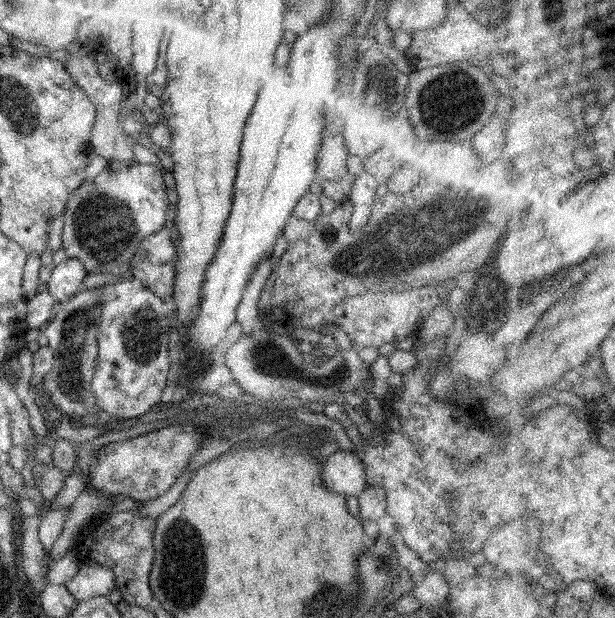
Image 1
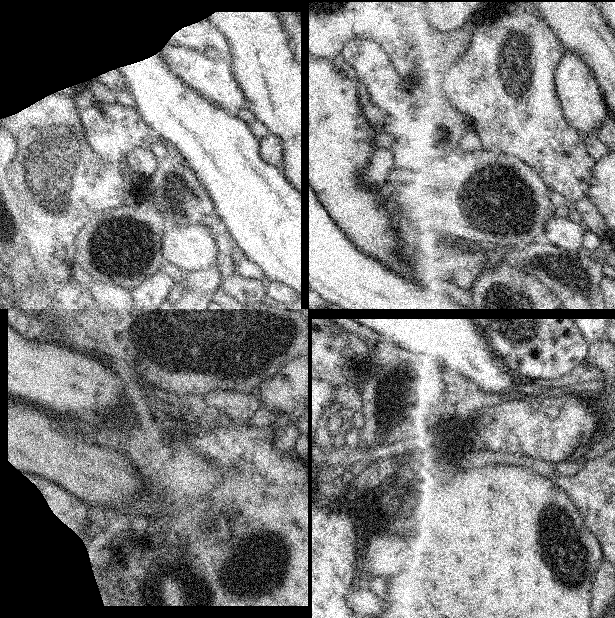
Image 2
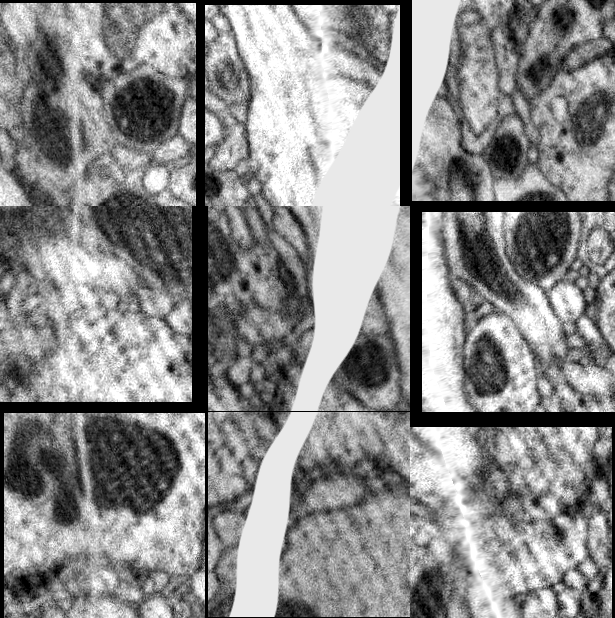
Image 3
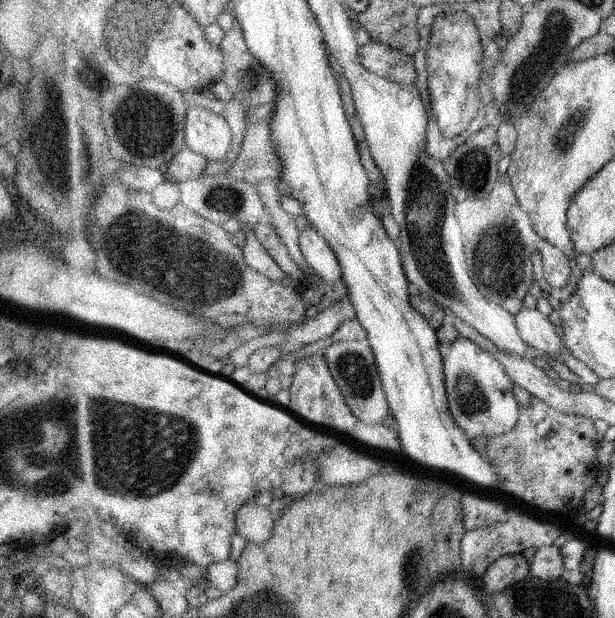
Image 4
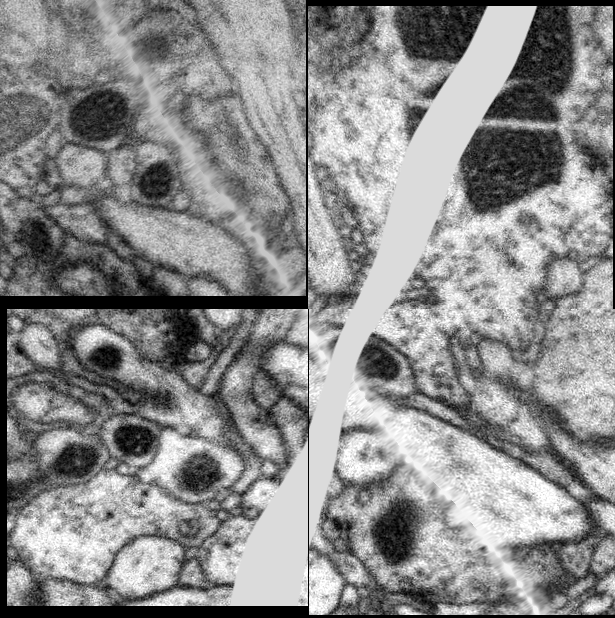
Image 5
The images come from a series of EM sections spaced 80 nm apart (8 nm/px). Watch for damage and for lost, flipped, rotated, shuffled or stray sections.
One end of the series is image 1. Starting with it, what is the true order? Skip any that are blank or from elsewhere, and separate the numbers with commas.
1, 2, 3, 4, 5

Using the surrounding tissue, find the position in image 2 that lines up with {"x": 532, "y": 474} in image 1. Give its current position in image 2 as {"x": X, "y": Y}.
{"x": 204, "y": 601}

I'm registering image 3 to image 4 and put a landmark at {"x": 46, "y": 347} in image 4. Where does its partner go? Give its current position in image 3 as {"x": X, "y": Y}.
{"x": 23, "y": 354}

